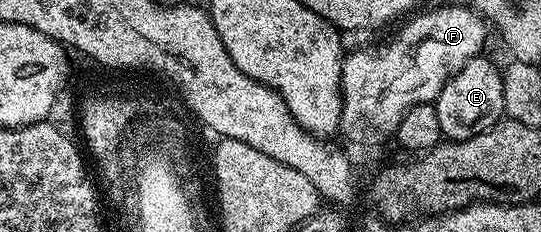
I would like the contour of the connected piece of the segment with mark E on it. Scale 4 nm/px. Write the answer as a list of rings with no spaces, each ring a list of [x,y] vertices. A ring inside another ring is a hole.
[[[487,54],[469,58],[461,66],[461,70],[457,70],[457,74],[448,80],[433,103],[437,110],[437,119],[441,121],[441,130],[447,140],[464,140],[473,138],[473,134],[481,134],[481,130],[493,126],[505,116],[503,74],[500,65],[495,65]]]

